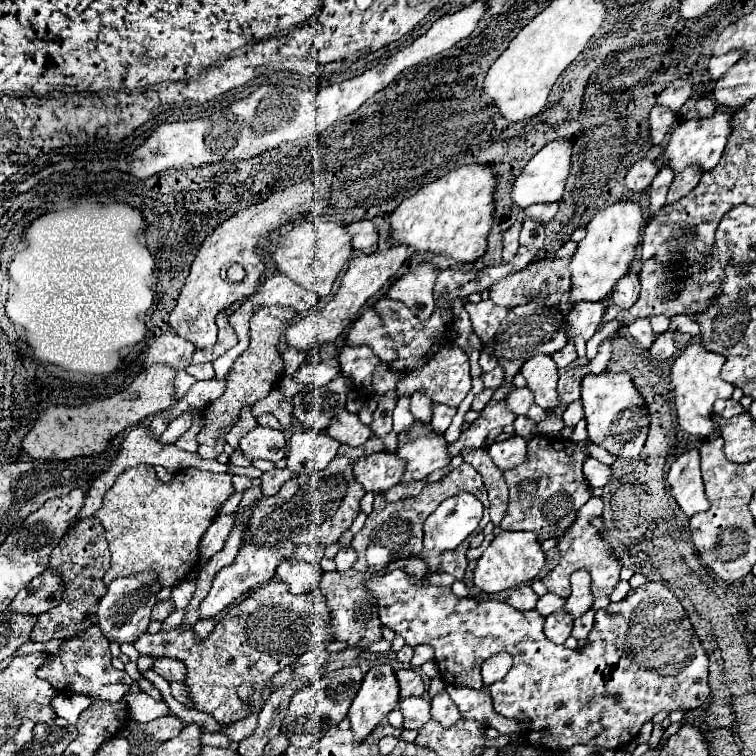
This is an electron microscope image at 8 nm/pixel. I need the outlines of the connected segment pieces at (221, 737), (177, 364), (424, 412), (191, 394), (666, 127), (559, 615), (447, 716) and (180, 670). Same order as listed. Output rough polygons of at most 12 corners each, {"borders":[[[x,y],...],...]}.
{"borders":[[[204,733],[202,745],[228,747],[224,733]],[[166,331],[150,345],[144,365],[186,369],[196,347]],[[414,393],[410,411],[428,423],[434,405],[424,393]],[[226,379],[196,381],[170,409],[176,419],[190,407],[206,409],[226,389]],[[668,107],[650,111],[650,137],[660,145],[678,117]],[[560,609],[546,617],[546,637],[562,645],[570,637],[574,617]],[[446,691],[432,699],[432,719],[452,727],[460,719],[458,707]],[[160,657],[154,671],[170,683],[186,679],[182,661]]]}

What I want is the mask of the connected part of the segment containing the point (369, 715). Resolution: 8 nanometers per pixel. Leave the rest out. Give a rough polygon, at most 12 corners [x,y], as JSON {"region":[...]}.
{"region":[[390,665],[372,667],[348,711],[362,743],[398,705]]}

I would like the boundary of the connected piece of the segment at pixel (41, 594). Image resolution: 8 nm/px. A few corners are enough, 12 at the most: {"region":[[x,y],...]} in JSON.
{"region":[[44,571],[16,595],[10,607],[40,615],[64,595],[60,573]]}

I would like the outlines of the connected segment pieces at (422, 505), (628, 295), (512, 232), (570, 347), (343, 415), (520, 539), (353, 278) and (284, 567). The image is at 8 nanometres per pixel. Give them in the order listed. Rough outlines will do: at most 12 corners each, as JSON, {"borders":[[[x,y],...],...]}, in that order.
{"borders":[[[468,463],[418,497],[392,503],[374,511],[354,535],[354,569],[378,573],[390,559],[418,557],[424,519],[448,495],[480,495]],[[628,273],[614,285],[612,301],[620,309],[636,303],[638,273]],[[520,223],[504,233],[504,261],[514,259],[518,243]],[[574,343],[552,355],[560,369],[568,367],[578,355]],[[344,409],[328,435],[358,447],[372,435],[358,415]],[[504,531],[478,559],[474,585],[500,593],[532,581],[546,555],[532,531]],[[408,247],[352,259],[318,313],[292,323],[286,343],[334,341],[404,265]],[[288,559],[276,569],[292,593],[320,585],[322,567]]]}

